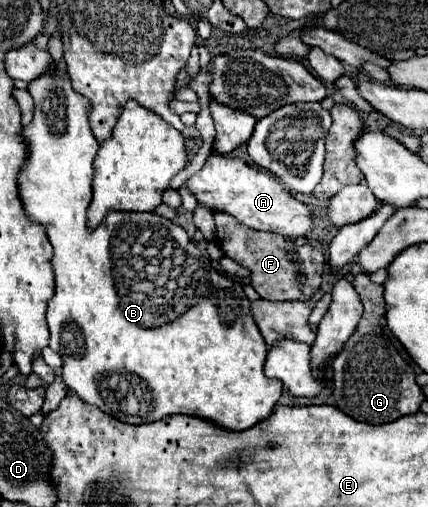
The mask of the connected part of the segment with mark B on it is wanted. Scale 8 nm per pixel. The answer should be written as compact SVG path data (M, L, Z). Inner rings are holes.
M54 61L52 69L42 73L38 79L30 81L28 93L34 99L34 119L30 121L30 125L22 127L22 131L20 131L24 143L28 145L28 157L26 157L24 167L18 173L18 193L20 193L20 201L24 203L26 217L32 223L40 223L40 225L44 221L46 237L48 237L50 245L54 247L52 267L56 273L56 293L47 303L46 321L50 327L50 347L62 355L64 383L82 401L96 405L104 413L112 415L114 419L132 423L132 425L152 423L152 421L158 421L172 413L184 413L184 415L208 419L226 431L244 431L244 429L260 423L262 419L270 417L272 409L276 407L276 403L282 395L282 383L278 379L268 379L266 375L262 375L268 345L264 343L264 339L250 315L250 301L246 299L242 285L234 283L232 279L214 271L210 267L210 259L188 239L186 231L156 213L108 213L104 223L100 223L100 227L90 231L87 226L87 209L92 199L90 193L92 192L92 177L94 177L94 157L99 149L99 143L94 139L90 121L88 121L92 103L72 89L64 61Z

